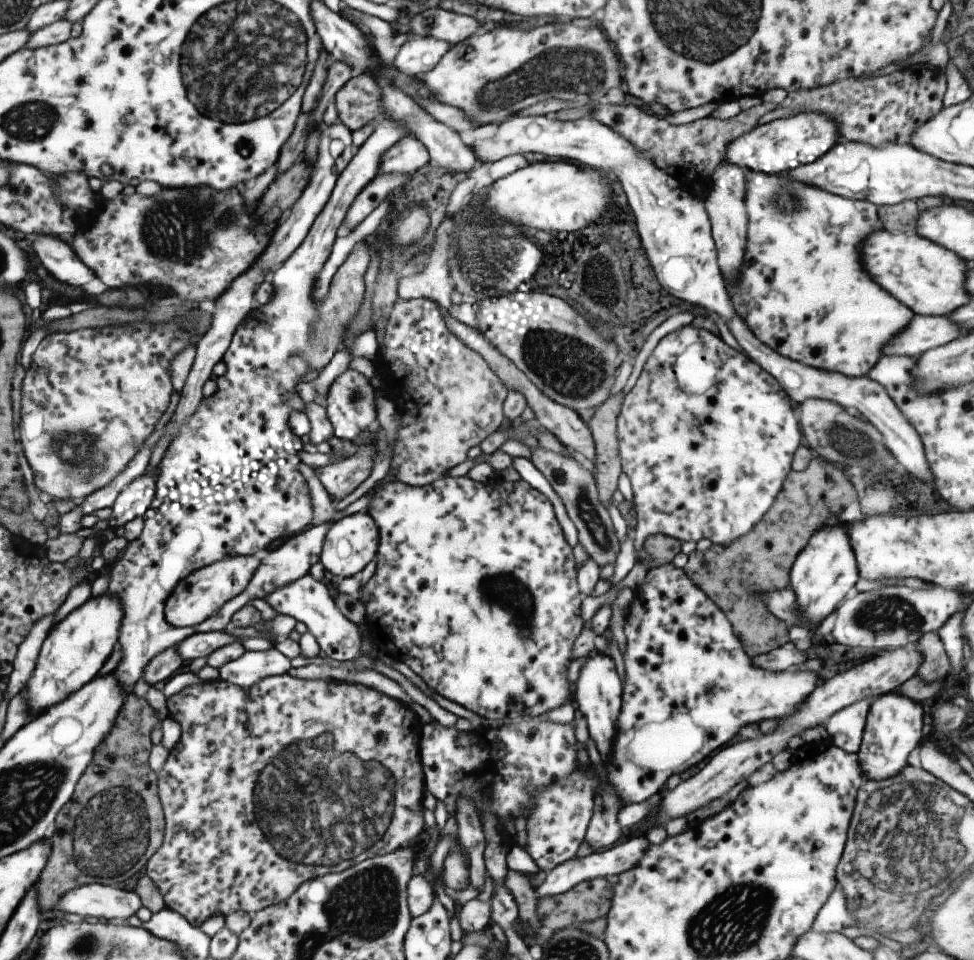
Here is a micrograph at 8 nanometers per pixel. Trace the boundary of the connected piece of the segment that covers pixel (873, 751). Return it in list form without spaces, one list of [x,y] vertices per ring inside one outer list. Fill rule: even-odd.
[[[897,691],[878,696],[870,705],[861,745],[856,749],[864,779],[887,782],[908,767],[908,756],[924,740],[923,724],[927,721],[926,709],[918,701],[902,696]]]

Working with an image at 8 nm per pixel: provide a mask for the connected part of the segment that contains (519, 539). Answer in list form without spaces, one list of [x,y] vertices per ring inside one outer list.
[[[443,476],[424,487],[406,485],[401,481],[387,484],[378,482],[370,491],[374,495],[368,514],[378,528],[379,548],[376,554],[376,573],[362,588],[362,600],[366,607],[365,624],[373,635],[387,641],[395,661],[406,664],[432,691],[490,721],[508,718],[514,722],[524,716],[542,718],[550,710],[573,702],[574,688],[568,681],[568,668],[573,661],[575,641],[586,622],[581,616],[583,598],[577,584],[578,569],[573,549],[564,538],[550,500],[522,479],[506,482],[498,477],[488,482],[474,482],[467,476]]]

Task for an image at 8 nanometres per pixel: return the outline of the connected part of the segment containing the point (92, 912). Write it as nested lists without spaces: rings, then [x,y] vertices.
[[[92,883],[66,892],[56,909],[62,914],[80,914],[86,920],[127,923],[142,908],[140,897],[122,886]]]

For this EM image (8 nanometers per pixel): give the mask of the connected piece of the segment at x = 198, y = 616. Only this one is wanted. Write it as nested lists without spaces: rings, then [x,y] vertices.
[[[260,555],[228,557],[194,571],[181,580],[176,590],[166,599],[164,607],[166,622],[171,626],[189,630],[191,626],[198,626],[207,618],[216,615],[226,602],[246,590],[260,564]]]

